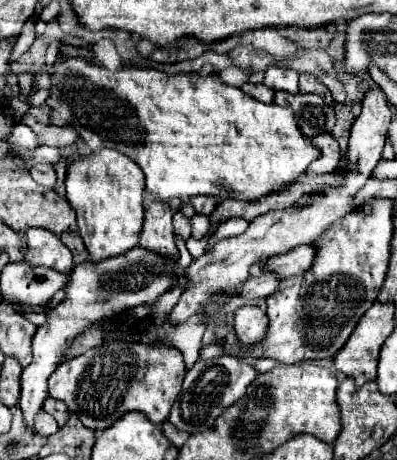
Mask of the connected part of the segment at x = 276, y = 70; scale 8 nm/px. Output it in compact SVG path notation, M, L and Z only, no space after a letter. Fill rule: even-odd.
M269 66L265 70L265 80L263 84L273 90L285 90L285 92L297 92L299 86L299 74L289 68L281 66Z

